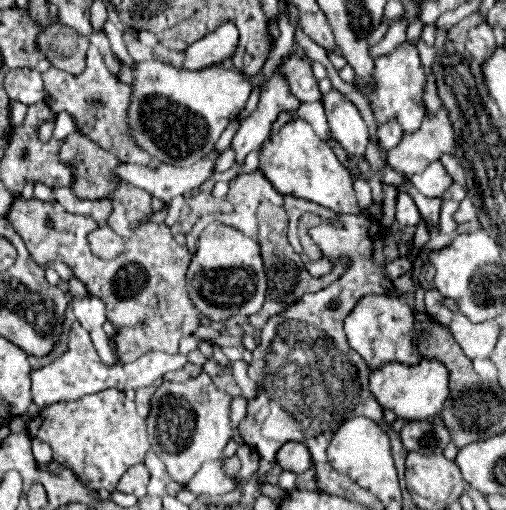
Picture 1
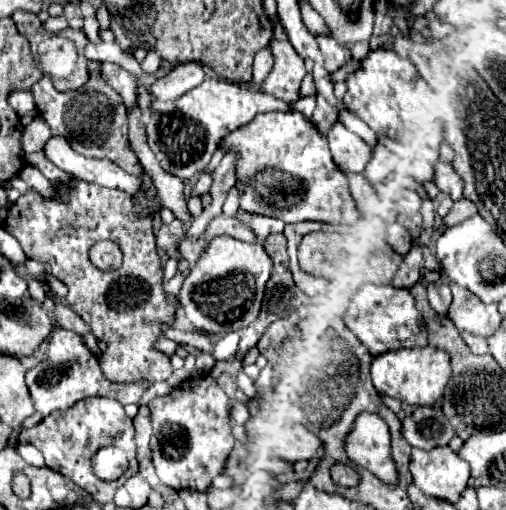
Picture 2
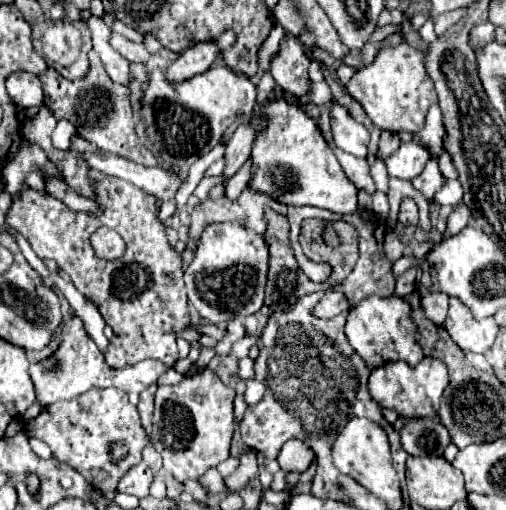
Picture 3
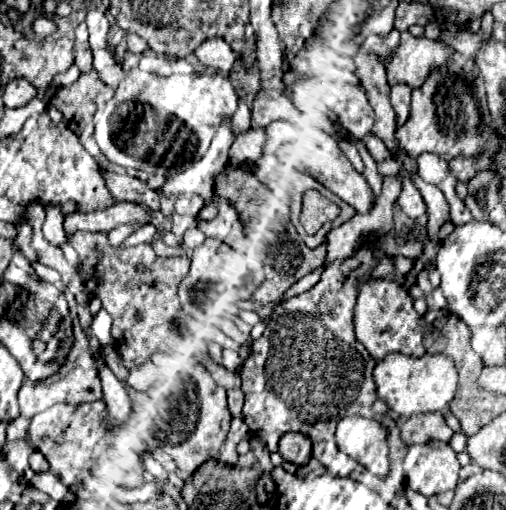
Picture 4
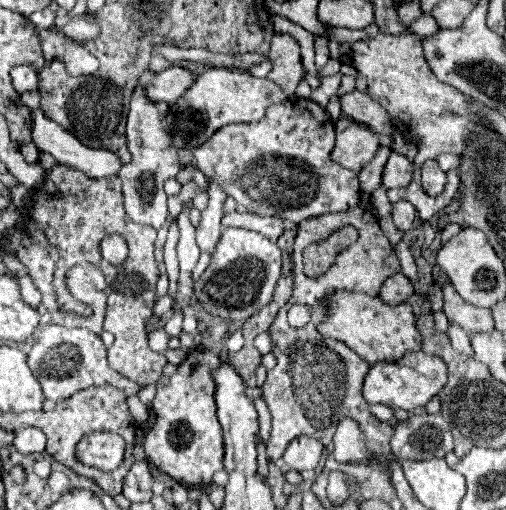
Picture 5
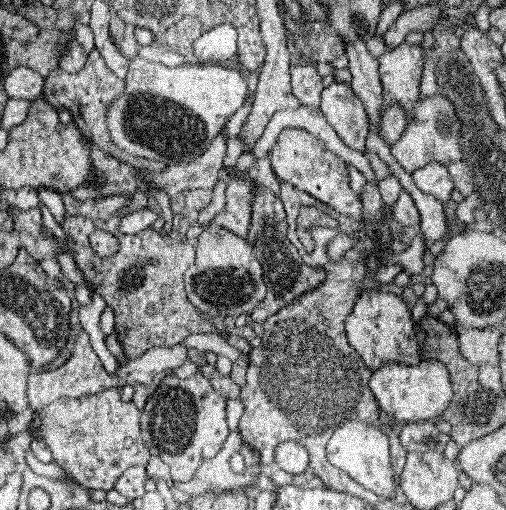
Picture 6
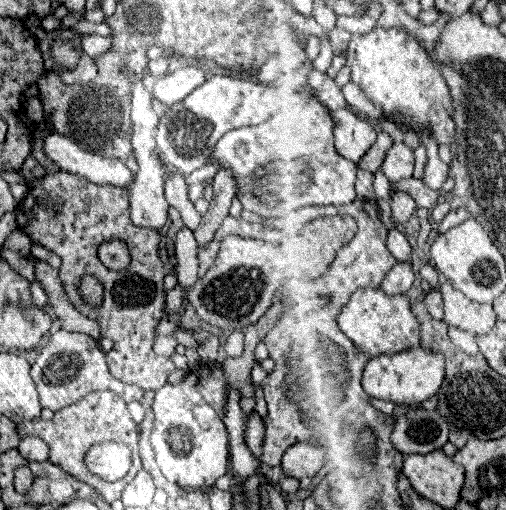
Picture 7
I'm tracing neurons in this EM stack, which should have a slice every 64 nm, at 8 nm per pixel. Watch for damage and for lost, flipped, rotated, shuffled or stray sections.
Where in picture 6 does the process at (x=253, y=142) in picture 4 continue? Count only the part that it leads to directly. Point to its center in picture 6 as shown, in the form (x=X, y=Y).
(x=237, y=148)

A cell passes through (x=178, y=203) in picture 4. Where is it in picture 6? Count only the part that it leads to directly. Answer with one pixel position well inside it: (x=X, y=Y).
(x=196, y=199)

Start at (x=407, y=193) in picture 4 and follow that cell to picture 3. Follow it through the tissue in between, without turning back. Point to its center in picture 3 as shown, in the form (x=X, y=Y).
(x=408, y=214)

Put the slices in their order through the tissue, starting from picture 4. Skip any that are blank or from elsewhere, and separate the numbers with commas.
4, 6, 1, 3, 2, 7, 5

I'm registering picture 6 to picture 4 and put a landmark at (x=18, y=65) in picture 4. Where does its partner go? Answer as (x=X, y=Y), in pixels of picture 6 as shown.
(x=23, y=55)

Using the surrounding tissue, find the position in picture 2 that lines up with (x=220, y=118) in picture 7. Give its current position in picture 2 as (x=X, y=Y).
(x=214, y=121)

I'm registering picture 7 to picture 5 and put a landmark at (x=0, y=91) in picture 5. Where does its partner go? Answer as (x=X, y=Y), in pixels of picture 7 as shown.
(x=2, y=99)

